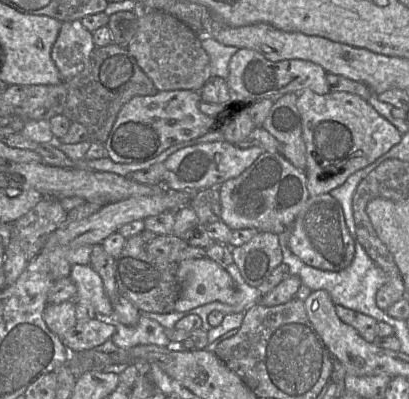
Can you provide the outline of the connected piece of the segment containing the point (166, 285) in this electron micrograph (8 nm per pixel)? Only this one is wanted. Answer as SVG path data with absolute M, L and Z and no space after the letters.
M144 230L126 240L121 253L115 258L115 277L118 292L139 311L168 314L175 310L180 285L177 269L181 261L206 257L206 249L191 246L182 238L161 235Z

